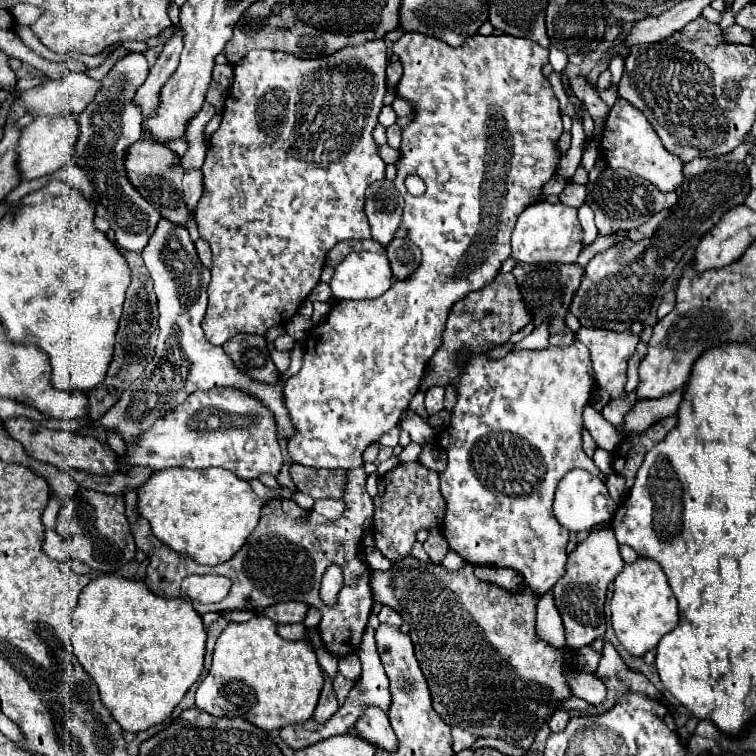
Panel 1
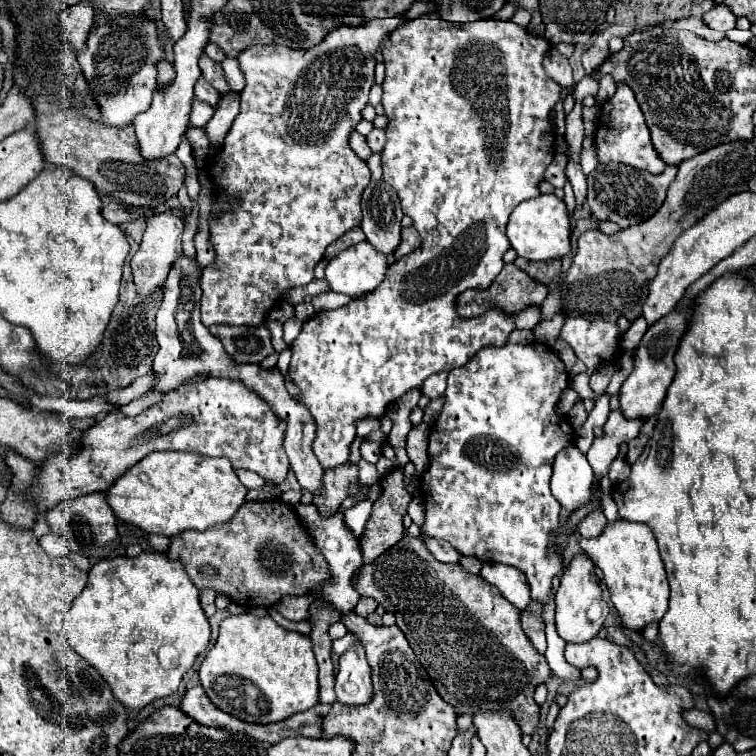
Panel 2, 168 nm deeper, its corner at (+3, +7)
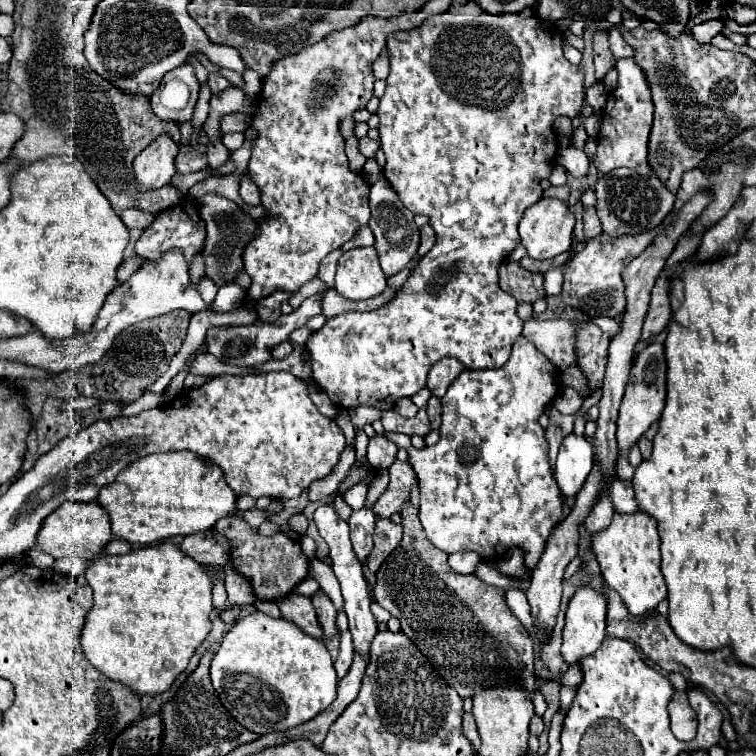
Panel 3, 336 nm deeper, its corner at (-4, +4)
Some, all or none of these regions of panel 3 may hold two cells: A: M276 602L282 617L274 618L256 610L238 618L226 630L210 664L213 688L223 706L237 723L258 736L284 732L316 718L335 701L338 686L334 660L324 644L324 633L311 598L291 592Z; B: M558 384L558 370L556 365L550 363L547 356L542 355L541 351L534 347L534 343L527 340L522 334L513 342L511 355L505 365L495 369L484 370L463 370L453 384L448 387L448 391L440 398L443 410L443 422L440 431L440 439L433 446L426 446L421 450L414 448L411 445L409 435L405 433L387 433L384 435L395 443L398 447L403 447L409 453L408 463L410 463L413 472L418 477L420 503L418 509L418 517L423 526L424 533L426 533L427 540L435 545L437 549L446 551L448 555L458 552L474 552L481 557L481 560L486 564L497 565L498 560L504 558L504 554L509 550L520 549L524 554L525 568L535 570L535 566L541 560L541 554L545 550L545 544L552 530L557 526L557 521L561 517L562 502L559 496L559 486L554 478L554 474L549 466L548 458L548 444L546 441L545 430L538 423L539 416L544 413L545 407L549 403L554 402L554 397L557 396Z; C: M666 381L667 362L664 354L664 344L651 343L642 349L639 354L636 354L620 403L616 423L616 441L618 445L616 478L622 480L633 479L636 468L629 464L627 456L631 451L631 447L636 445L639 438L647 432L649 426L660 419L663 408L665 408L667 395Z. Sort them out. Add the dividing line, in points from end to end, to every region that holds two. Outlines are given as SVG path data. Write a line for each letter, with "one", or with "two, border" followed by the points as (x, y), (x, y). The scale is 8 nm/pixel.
A: two, border (282, 615), (287, 620), (294, 622), (307, 634), (323, 640)
B: one
C: one

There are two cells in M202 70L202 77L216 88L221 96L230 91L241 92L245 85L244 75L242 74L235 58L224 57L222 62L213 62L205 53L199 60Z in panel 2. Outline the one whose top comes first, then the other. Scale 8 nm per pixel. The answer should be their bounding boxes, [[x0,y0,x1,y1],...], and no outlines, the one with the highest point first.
[[199,53,230,96],[219,57,245,93]]

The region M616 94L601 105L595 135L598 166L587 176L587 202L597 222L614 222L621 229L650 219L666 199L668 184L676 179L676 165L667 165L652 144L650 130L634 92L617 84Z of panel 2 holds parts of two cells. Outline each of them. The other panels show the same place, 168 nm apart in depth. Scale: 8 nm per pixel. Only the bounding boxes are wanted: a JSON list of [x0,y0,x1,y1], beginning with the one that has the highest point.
[[595,84,667,174],[587,161,676,229]]

